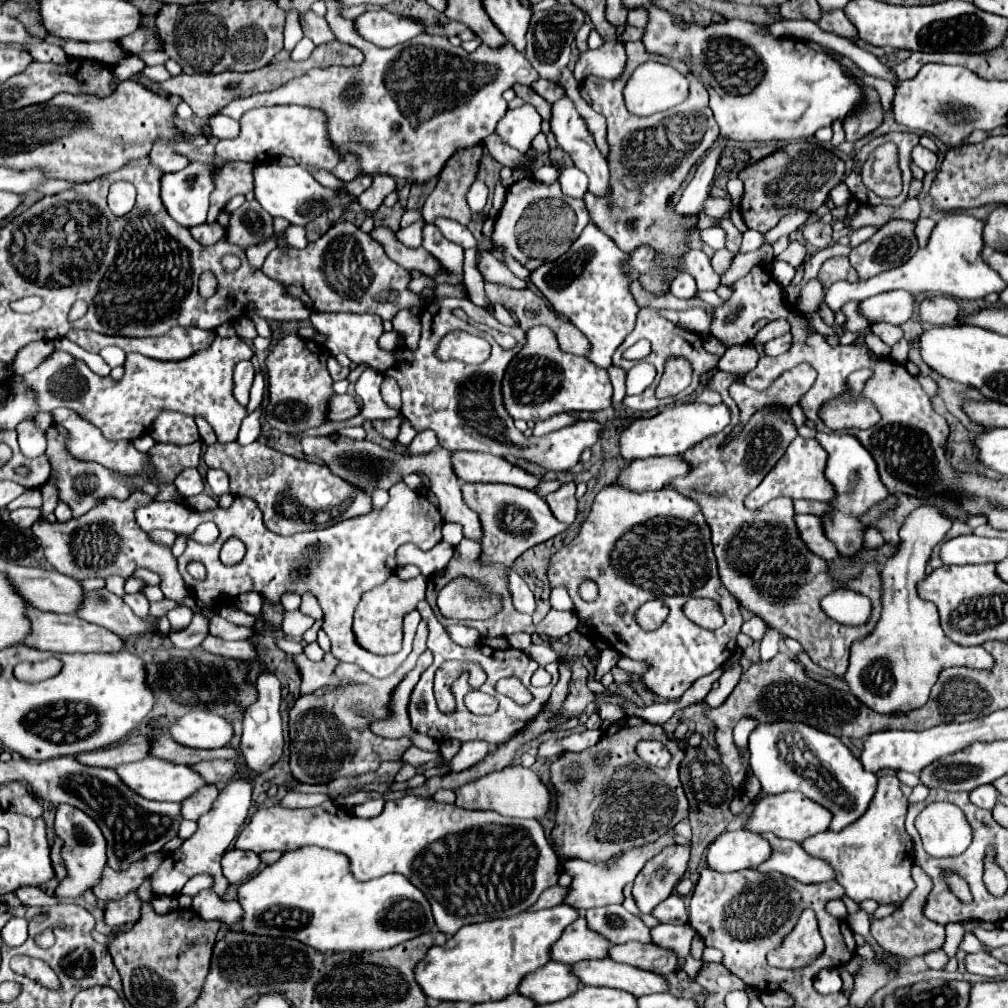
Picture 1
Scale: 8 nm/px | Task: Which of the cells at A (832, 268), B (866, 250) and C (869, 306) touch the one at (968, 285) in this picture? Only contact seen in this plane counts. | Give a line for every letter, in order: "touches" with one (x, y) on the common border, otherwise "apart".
A: touches (841, 280)
B: touches (896, 267)
C: touches (887, 292)

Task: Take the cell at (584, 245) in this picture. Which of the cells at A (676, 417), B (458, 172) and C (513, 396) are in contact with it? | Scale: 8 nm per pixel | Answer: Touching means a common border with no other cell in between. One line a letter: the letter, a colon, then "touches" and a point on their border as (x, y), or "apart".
A: apart
B: apart
C: touches (595, 364)

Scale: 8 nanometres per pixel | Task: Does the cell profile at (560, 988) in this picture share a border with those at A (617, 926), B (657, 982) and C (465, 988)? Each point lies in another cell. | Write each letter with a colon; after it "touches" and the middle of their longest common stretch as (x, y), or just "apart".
A: apart
B: touches (577, 975)
C: touches (533, 972)

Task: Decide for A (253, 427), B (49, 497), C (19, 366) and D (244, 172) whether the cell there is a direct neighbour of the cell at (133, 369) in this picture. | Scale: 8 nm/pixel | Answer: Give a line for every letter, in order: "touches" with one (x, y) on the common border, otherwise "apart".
A: touches (239, 426)
B: apart
C: touches (40, 363)
D: apart

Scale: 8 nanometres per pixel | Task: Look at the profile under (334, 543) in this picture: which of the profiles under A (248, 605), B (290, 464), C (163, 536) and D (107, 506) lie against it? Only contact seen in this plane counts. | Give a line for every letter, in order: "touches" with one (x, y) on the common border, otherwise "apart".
A: touches (250, 591)
B: touches (295, 532)
C: touches (164, 529)
D: touches (182, 577)

